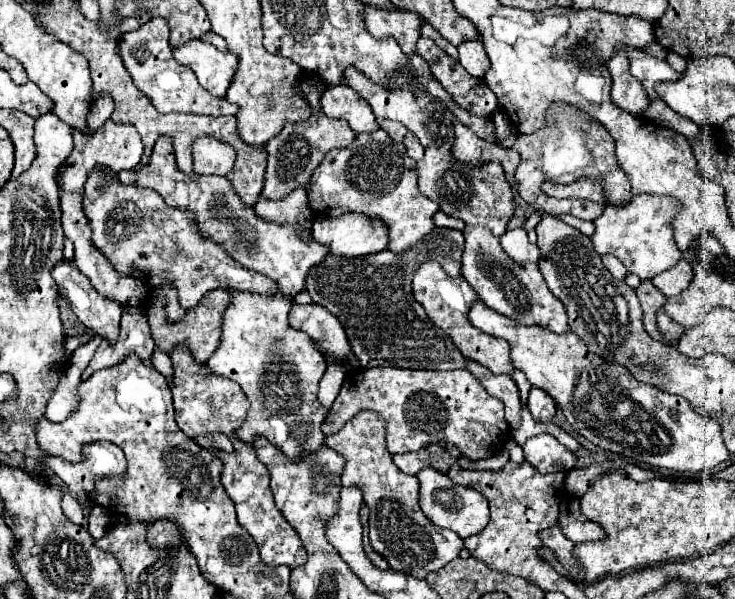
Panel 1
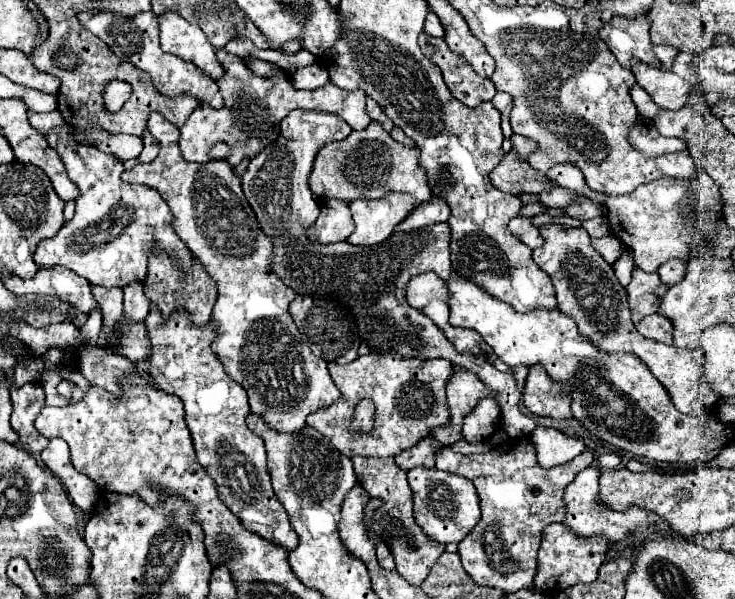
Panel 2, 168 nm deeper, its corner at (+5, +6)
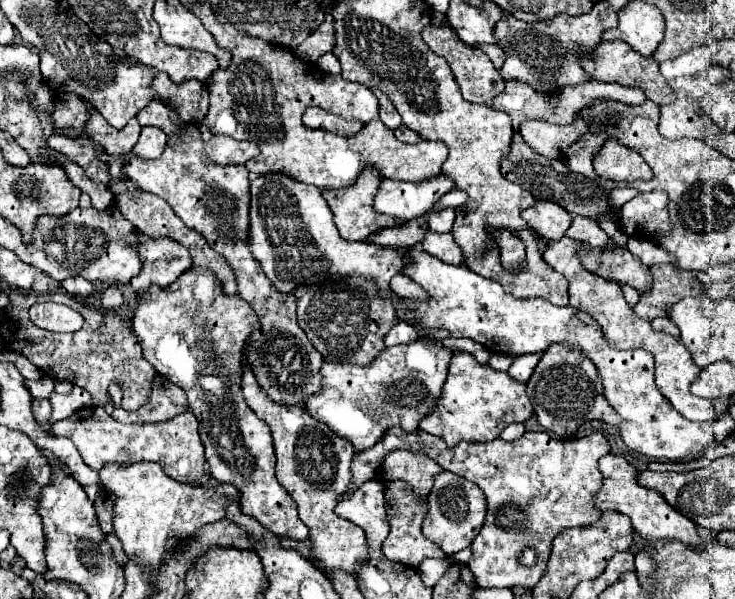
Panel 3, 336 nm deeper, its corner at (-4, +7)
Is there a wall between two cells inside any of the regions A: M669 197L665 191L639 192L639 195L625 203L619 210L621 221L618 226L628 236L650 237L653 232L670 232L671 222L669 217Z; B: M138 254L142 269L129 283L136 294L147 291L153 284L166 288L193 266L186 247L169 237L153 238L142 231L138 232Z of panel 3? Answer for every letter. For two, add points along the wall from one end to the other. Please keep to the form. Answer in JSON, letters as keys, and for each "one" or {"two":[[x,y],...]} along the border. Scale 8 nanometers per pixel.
{"A":"one","B":"one"}

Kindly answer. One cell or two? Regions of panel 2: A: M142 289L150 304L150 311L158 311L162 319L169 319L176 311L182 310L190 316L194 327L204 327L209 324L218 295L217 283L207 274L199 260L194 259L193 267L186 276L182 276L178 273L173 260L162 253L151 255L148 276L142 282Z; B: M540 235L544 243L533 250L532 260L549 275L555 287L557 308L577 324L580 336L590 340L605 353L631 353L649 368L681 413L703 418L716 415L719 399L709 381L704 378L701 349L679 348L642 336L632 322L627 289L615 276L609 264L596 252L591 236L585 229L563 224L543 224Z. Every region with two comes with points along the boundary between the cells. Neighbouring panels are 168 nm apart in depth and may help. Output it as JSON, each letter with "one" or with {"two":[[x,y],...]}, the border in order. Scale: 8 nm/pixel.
{"A":"one","B":"one"}

